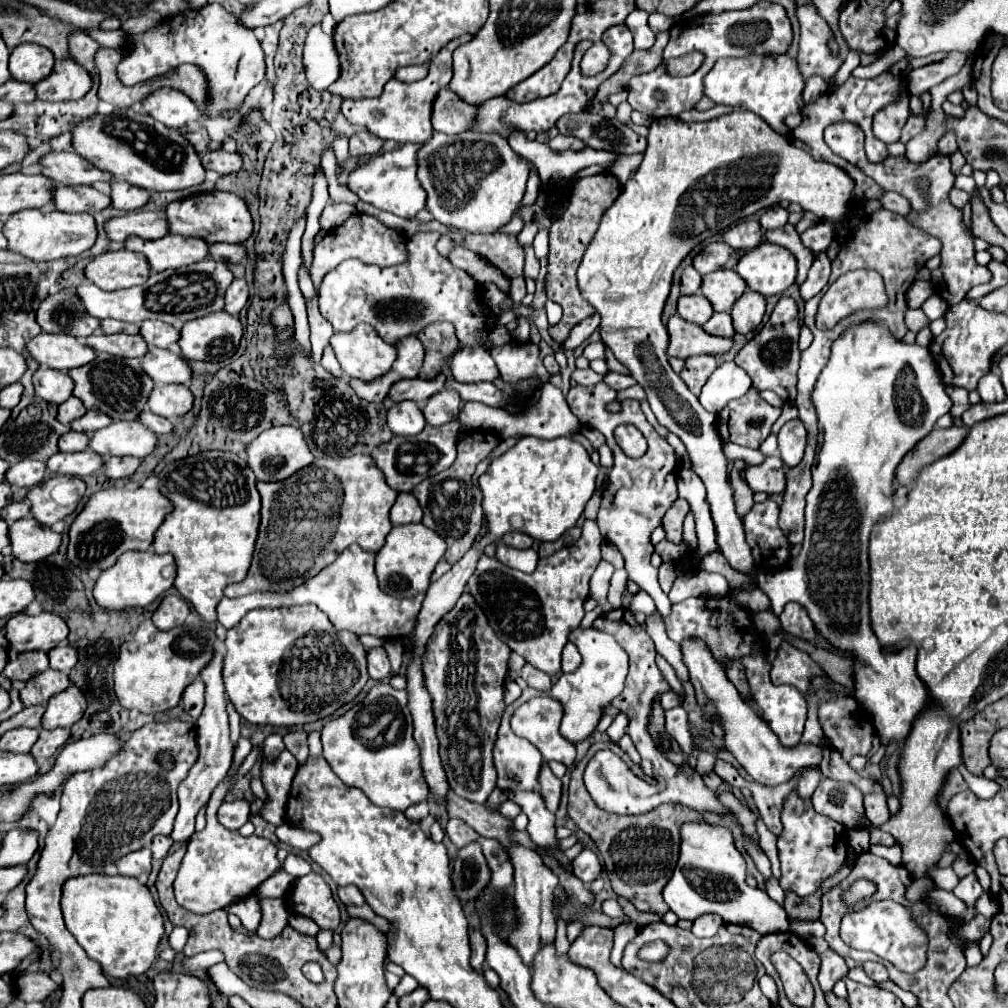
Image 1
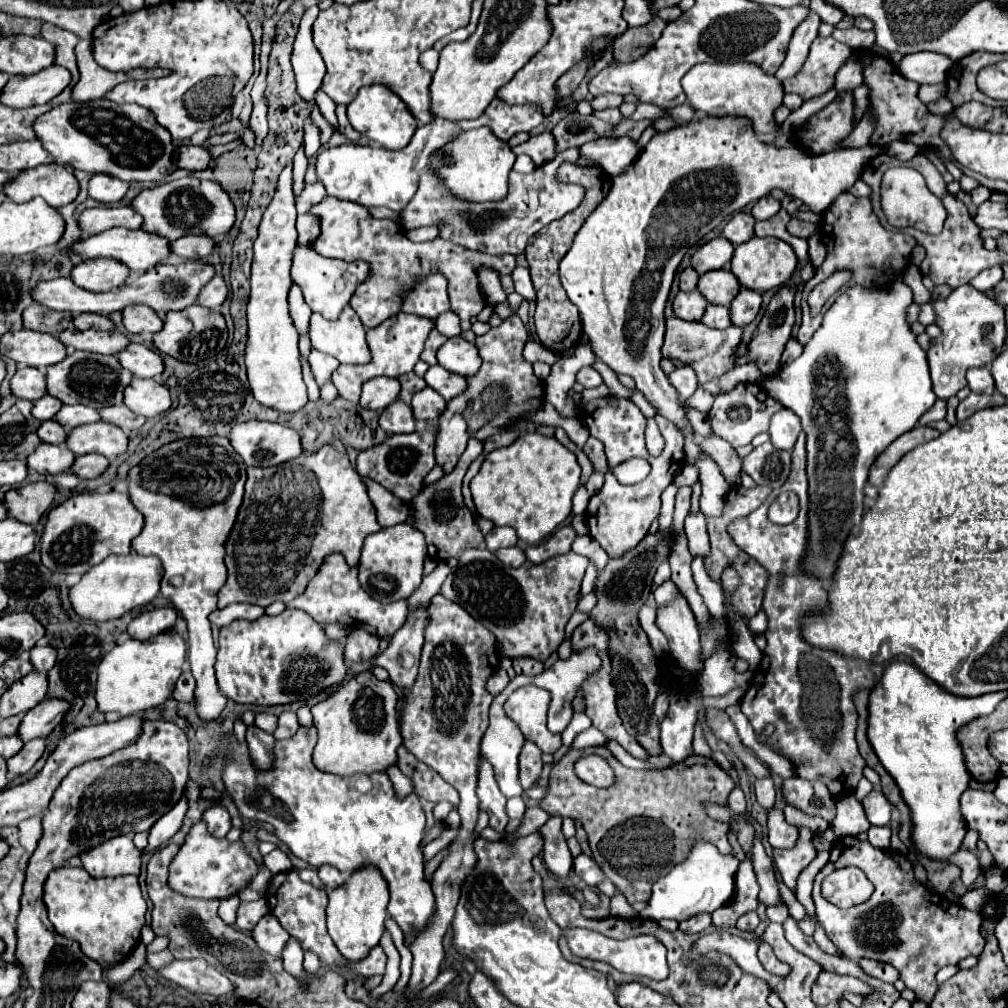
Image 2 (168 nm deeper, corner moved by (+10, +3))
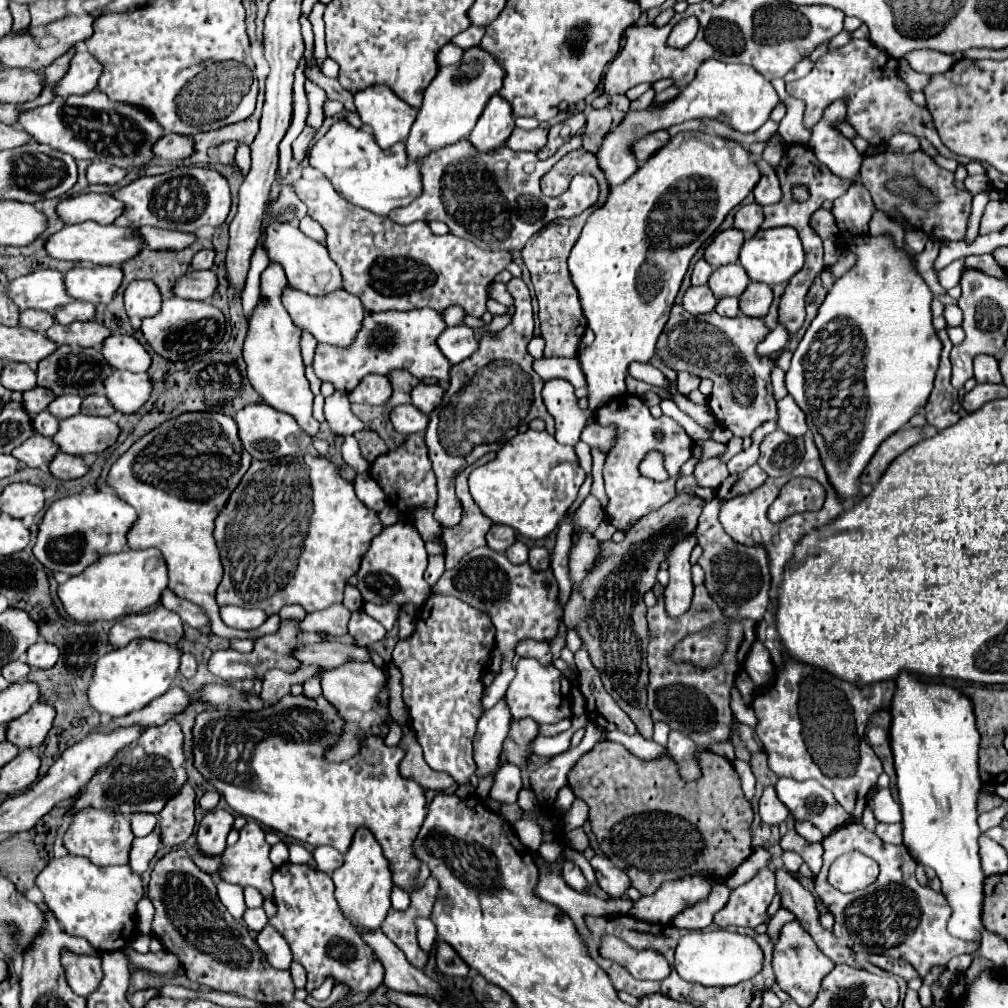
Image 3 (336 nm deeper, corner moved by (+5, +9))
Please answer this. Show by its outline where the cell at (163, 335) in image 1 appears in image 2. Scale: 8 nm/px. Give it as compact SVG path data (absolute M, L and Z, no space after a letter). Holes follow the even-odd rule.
M129 306L123 310L123 326L131 334L155 334L163 328L163 320L149 306Z

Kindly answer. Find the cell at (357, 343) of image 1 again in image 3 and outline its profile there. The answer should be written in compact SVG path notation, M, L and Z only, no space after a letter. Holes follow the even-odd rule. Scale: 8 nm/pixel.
M286 286L282 292L282 304L286 306L294 324L302 332L310 332L318 342L338 344L338 346L346 346L350 344L350 340L354 340L354 332L358 332L358 324L362 322L362 316L366 314L360 298L346 292L344 288L338 288L328 294L320 294L320 296L310 296L302 290Z

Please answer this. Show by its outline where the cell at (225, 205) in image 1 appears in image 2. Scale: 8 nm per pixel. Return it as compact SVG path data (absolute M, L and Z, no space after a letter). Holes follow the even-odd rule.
M195 176L165 182L153 190L143 190L131 206L143 216L143 230L161 234L171 242L189 236L189 234L205 234L219 236L227 234L235 224L235 206L227 192L213 180L197 180Z

